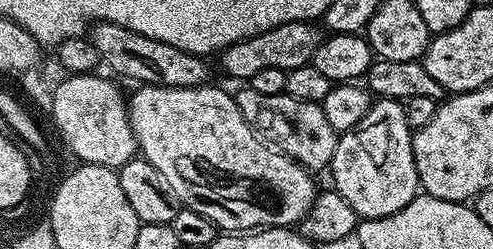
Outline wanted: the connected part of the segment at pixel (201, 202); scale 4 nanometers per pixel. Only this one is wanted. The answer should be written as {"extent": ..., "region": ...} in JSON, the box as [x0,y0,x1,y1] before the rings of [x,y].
{"extent":[128,84,316,232],"region":[[[142,84],[128,98],[130,123],[141,157],[147,158],[168,180],[185,209],[200,212],[222,232],[261,230],[263,226],[293,227],[306,216],[316,197],[315,175],[275,150],[254,133],[253,128],[240,116],[231,91],[221,90],[215,84],[196,88],[172,88]]]}

